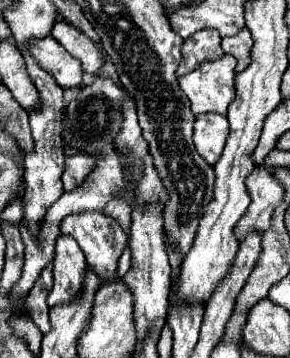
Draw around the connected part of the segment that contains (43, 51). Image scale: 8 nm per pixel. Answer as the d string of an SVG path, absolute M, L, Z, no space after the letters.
M46 36L42 40L28 44L28 50L40 62L40 66L56 78L56 82L64 90L80 86L82 82L80 60L68 54L52 36Z

